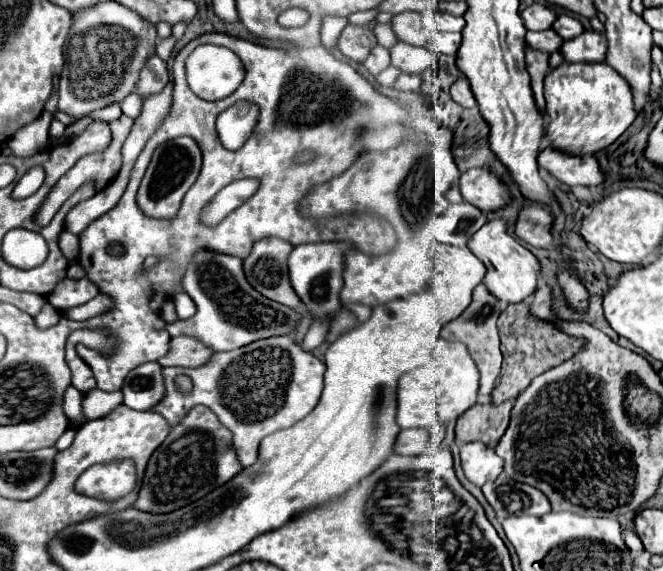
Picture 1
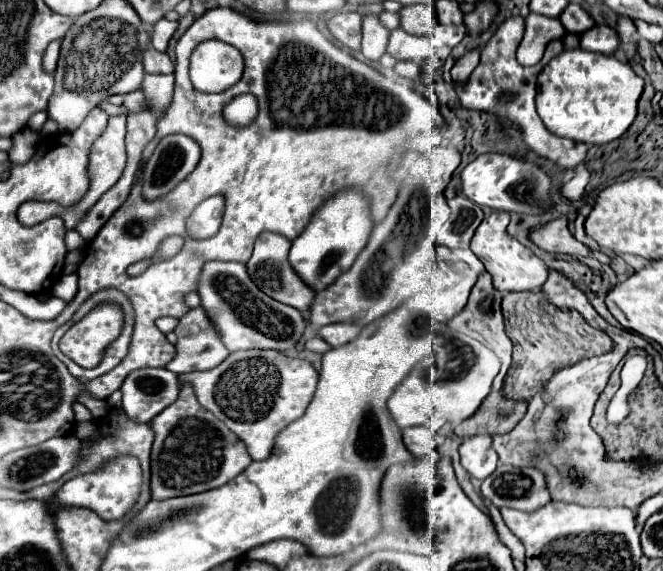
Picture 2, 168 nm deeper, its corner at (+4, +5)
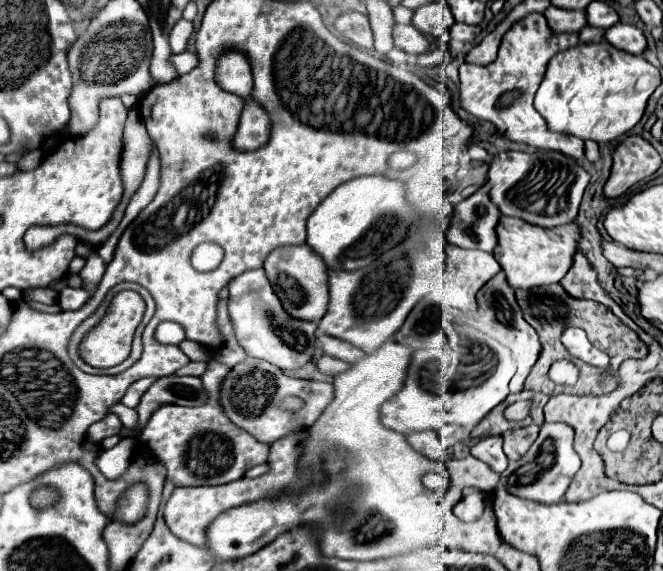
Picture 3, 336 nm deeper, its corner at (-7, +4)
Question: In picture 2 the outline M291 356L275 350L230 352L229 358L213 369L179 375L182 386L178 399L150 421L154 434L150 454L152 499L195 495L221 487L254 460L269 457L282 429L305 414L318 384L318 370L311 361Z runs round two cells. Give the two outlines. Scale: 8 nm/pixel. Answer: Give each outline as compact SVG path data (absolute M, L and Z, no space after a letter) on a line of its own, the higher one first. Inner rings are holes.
M275 350L230 352L229 358L213 369L179 375L180 384L192 385L199 404L245 443L251 459L264 460L282 429L305 414L317 388L318 370L311 361L291 356Z
M182 384L178 399L151 419L150 430L154 434L150 454L152 499L162 500L195 495L221 487L247 469L249 464L254 461L251 459L245 443L242 443L241 439L233 431L230 431L229 427L225 426L225 423L222 423L215 415L199 404L191 384Z

